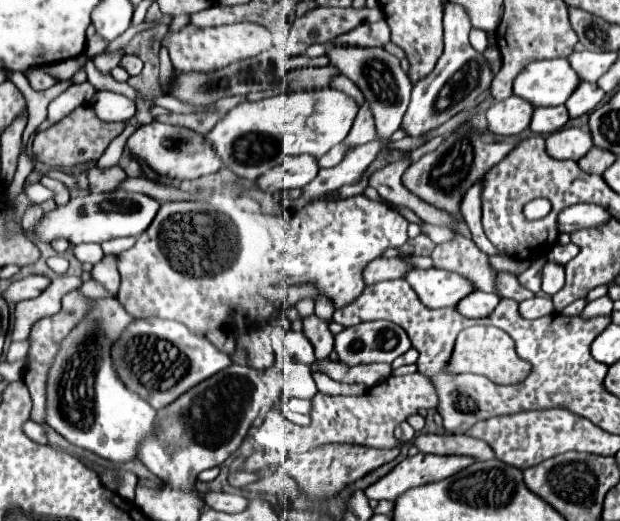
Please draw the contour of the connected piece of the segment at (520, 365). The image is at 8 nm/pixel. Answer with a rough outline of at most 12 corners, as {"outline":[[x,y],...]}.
{"outline":[[496,327],[464,329],[448,373],[520,383],[530,363]]}

